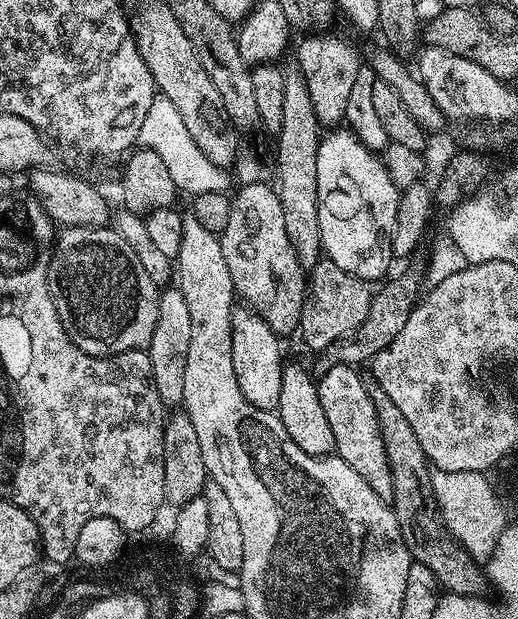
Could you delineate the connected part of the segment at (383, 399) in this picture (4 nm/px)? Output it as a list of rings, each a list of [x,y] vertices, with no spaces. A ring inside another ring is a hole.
[[[372,382],[368,384],[368,393],[376,407],[382,444],[386,446],[386,458],[390,462],[390,474],[394,482],[390,503],[392,513],[398,518],[398,530],[402,530],[402,542],[406,542],[413,561],[426,566],[426,570],[438,578],[445,593],[453,596],[484,596],[490,588],[485,569],[466,552],[443,524],[443,516],[436,505],[431,486],[433,469],[426,450],[422,450],[422,442],[418,442],[418,434],[414,434],[410,422],[406,422],[402,410],[390,402],[386,390]]]

